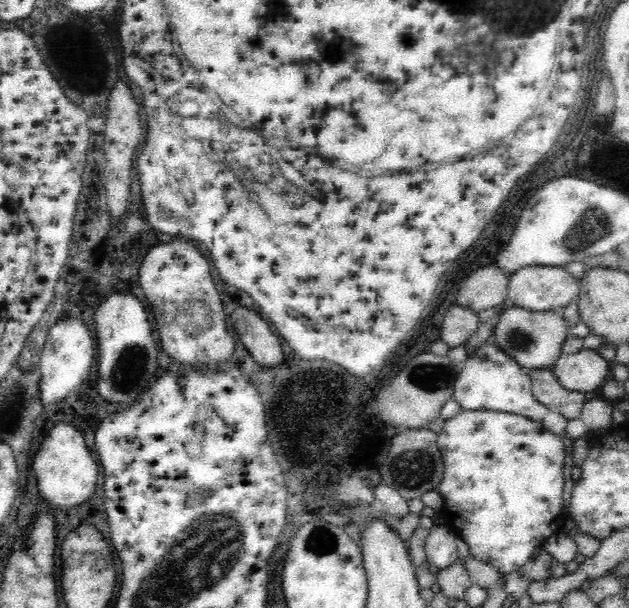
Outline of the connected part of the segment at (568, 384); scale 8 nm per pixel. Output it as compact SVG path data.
M584 347L557 358L552 372L563 388L593 395L594 390L610 379L610 366L597 350Z

